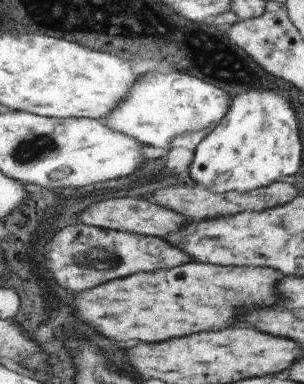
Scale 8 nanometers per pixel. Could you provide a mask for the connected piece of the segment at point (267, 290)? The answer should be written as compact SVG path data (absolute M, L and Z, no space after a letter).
M191 262L176 266L171 270L159 272L139 272L121 280L113 280L101 284L93 290L77 292L73 306L77 318L91 328L99 330L103 336L115 342L129 342L141 340L144 343L160 343L172 338L181 338L193 332L217 332L225 330L225 326L233 320L239 308L249 306L269 306L279 300L277 296L277 282L281 272L273 268L237 268L237 266L221 266L207 263Z

